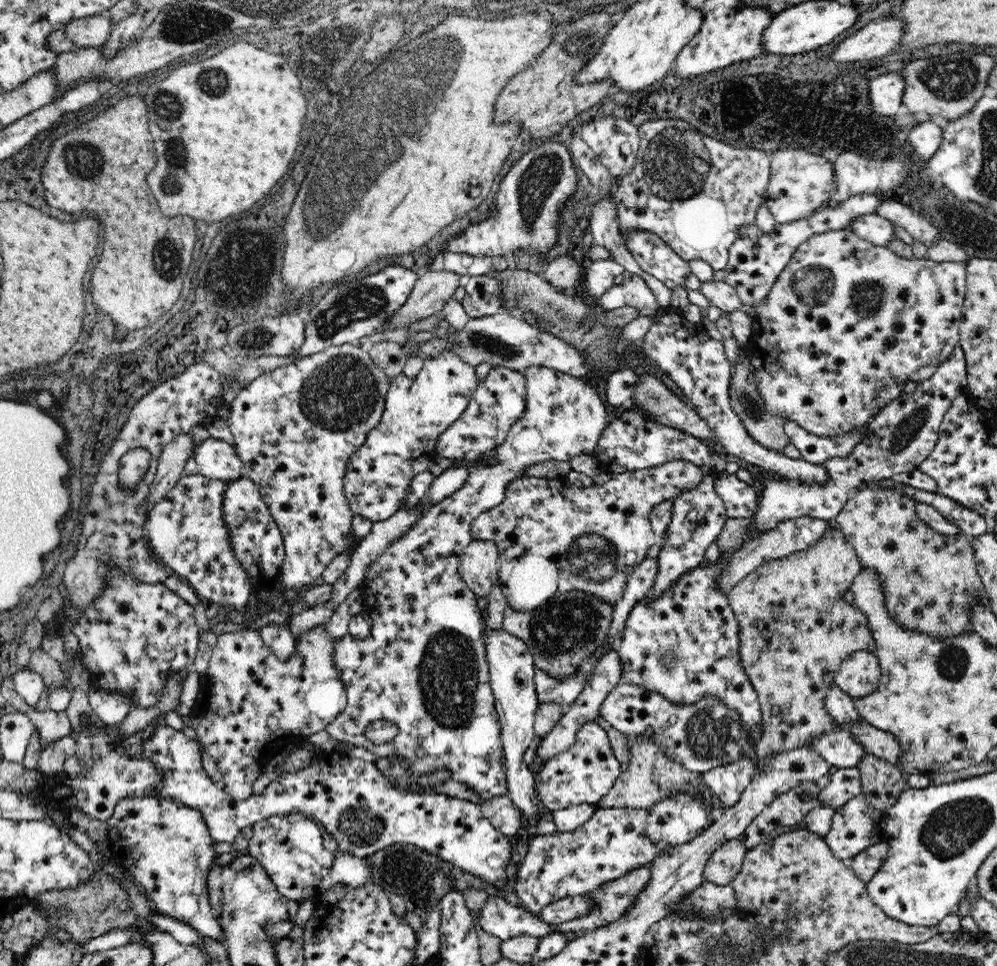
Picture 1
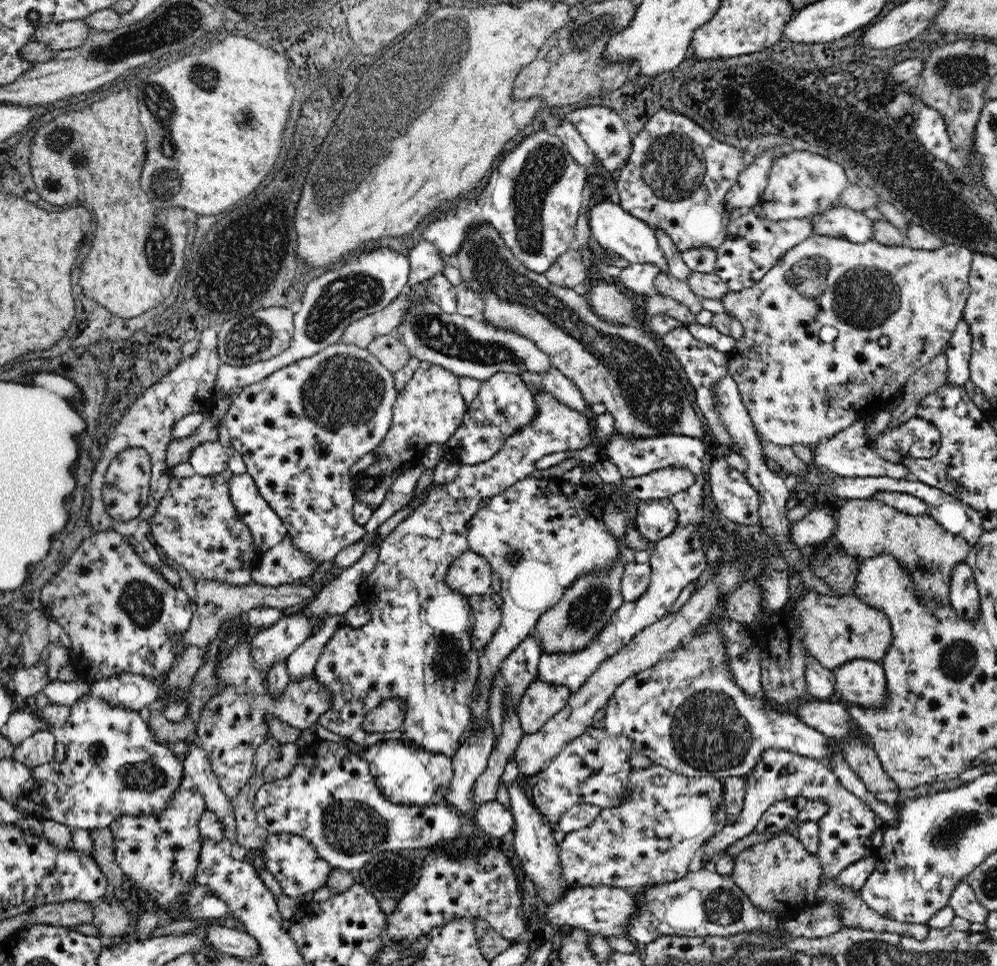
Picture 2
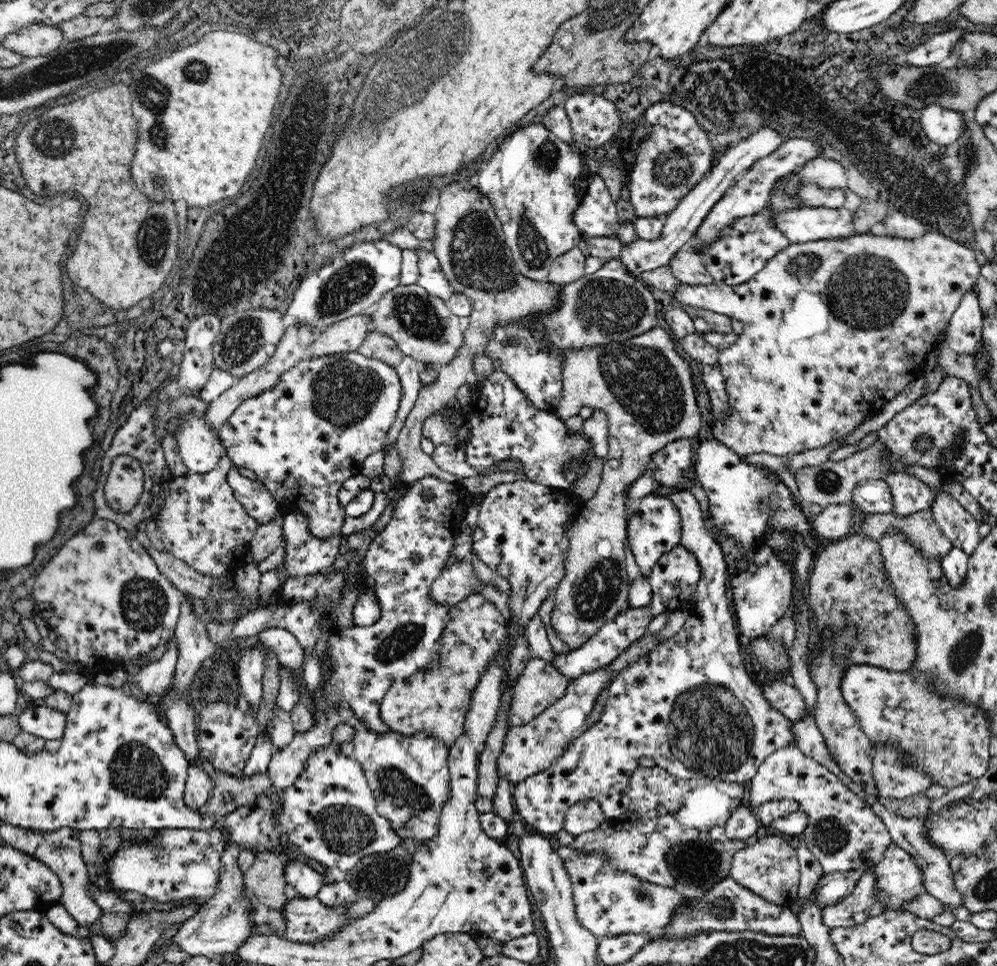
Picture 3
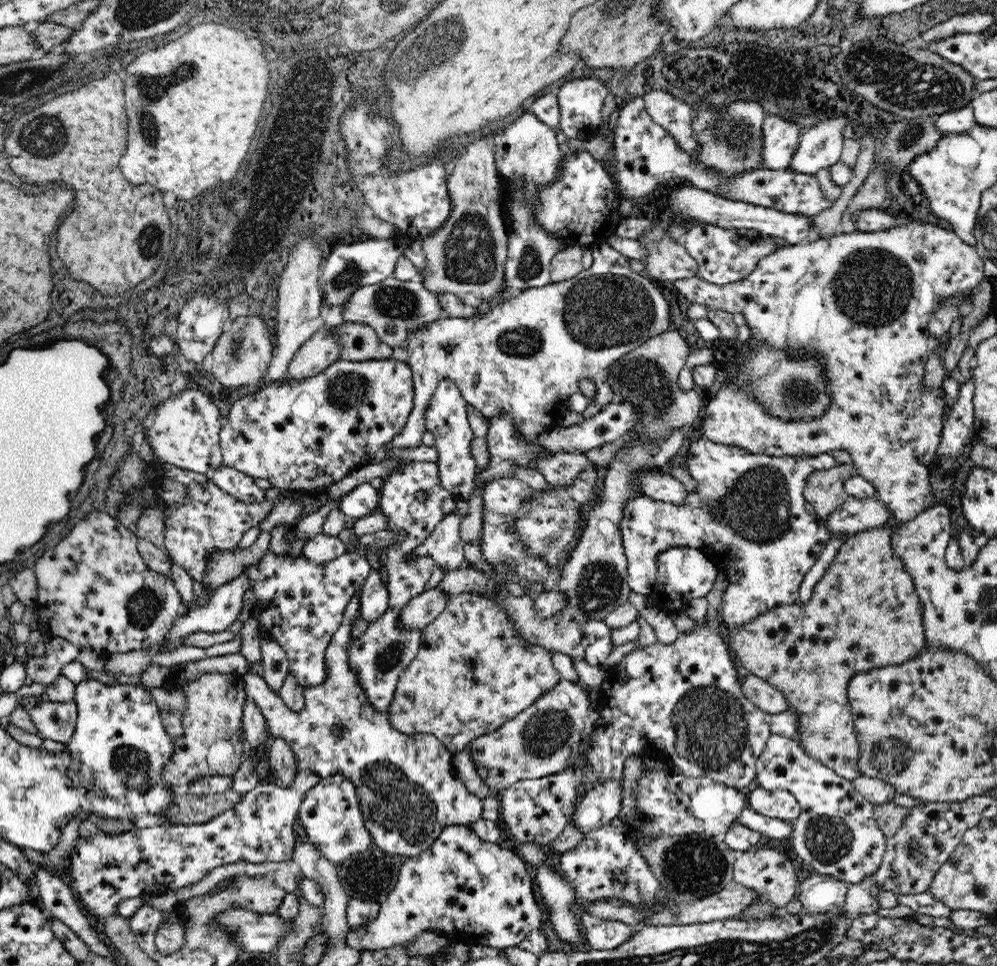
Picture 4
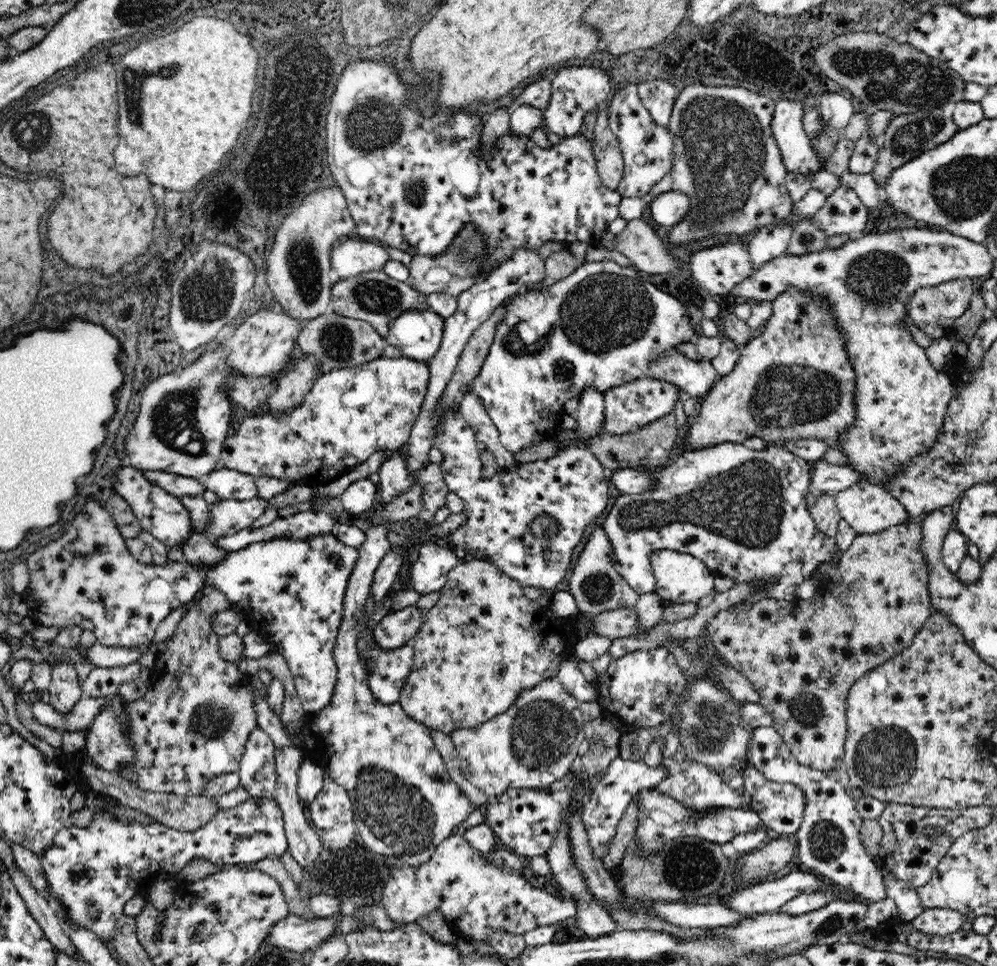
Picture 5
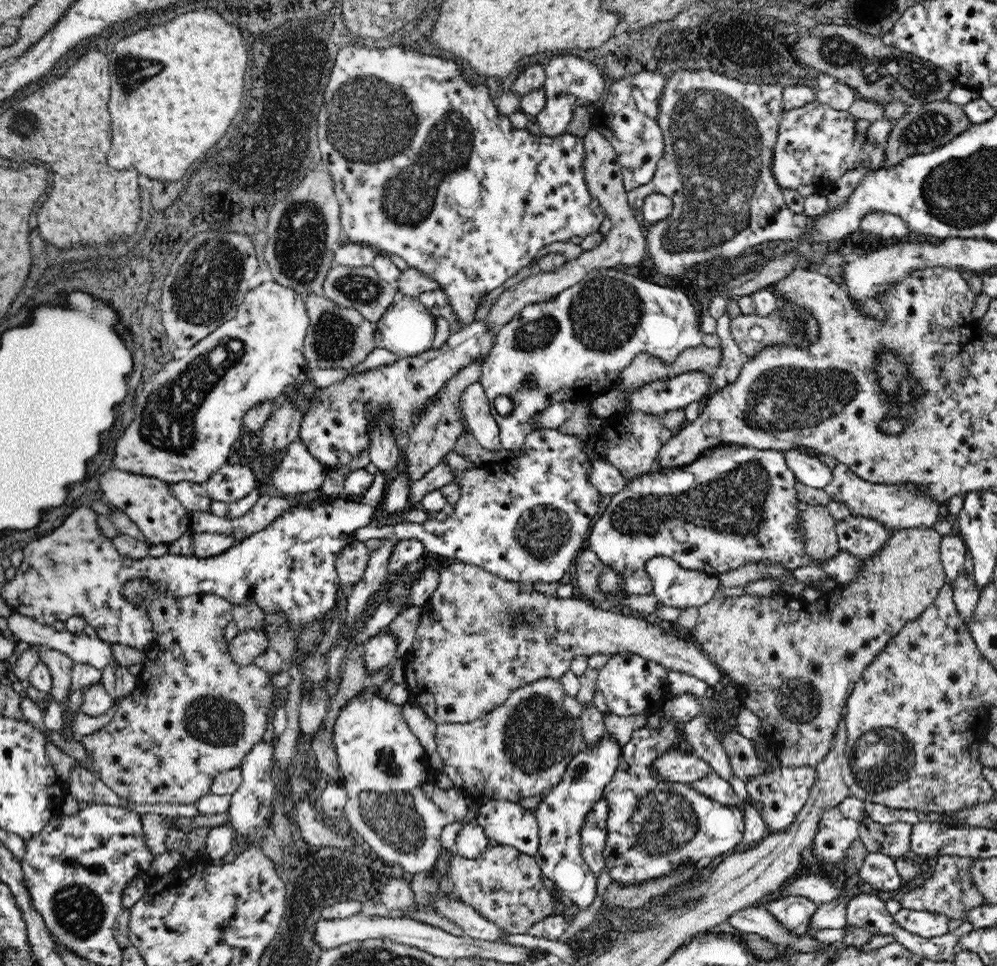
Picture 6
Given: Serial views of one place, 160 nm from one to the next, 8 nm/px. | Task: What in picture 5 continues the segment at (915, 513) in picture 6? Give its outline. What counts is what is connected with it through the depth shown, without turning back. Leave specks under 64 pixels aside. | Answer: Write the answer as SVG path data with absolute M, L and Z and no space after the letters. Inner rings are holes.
M861 480L860 484L848 490L837 493L835 501L841 518L848 522L858 535L879 533L886 528L911 520L904 510L904 505L900 504L898 499L882 487L874 486L865 480Z

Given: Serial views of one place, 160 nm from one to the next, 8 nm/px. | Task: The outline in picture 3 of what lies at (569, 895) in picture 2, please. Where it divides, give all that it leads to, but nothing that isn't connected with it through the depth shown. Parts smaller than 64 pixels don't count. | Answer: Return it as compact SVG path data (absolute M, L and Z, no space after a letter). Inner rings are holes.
M561 846L558 853L564 861L564 867L570 875L573 885L573 902L576 919L582 927L590 931L595 937L619 937L625 934L660 934L676 907L682 905L687 898L676 892L675 888L662 887L650 882L643 882L638 877L624 872L616 872L602 854L579 854L569 846Z

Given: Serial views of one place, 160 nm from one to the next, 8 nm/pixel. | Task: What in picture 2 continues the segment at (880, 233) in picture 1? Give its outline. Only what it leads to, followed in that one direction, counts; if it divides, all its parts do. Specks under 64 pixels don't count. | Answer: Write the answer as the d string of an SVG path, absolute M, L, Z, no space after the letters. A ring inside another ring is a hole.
M834 205L813 215L815 234L825 234L862 244L874 239L875 226L864 211Z

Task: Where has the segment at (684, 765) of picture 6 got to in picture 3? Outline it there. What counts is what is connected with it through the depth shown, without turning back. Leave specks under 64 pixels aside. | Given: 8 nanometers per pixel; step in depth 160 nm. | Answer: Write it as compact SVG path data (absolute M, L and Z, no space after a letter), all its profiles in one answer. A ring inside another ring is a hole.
M580 801L571 806L565 814L563 833L576 837L597 830L603 820L604 813L596 801Z

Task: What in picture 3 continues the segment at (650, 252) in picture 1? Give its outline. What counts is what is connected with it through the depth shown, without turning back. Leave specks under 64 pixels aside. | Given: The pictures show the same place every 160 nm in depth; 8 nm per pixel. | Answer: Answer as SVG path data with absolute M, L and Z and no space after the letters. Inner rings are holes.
M599 174L582 180L579 207L573 216L581 234L618 237L625 247L640 239L635 231L636 219L620 221L614 199Z

